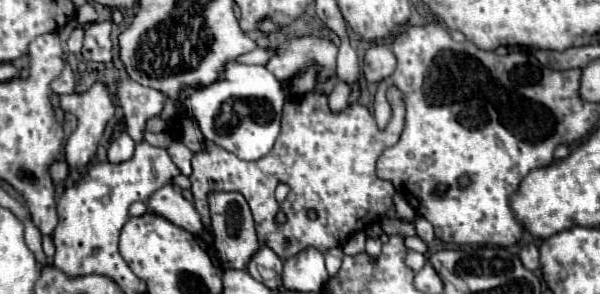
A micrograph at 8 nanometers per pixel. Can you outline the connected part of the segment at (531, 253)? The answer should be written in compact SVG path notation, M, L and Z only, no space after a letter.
M534 243L524 245L522 251L520 251L520 259L522 259L522 263L526 265L526 269L536 271L538 265L540 265L540 253L538 253L538 247L536 247Z

